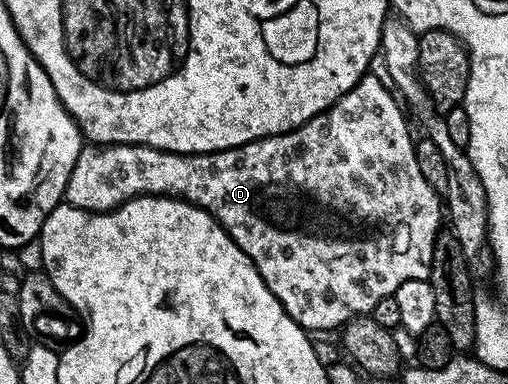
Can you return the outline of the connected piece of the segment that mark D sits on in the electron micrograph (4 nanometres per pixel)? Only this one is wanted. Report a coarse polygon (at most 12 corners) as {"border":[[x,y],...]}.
{"border":[[372,71],[217,153],[85,144],[64,201],[205,209],[304,330],[429,280],[442,197]]}

